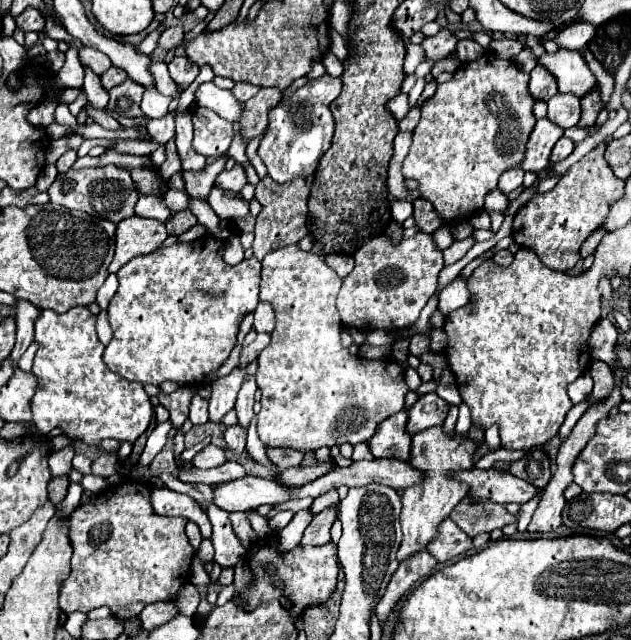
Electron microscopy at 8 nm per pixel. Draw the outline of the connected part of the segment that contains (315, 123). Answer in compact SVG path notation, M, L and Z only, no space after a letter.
M323 75L319 79L311 79L309 83L311 85L299 87L289 97L283 97L279 105L269 111L269 127L259 143L257 153L265 163L269 177L273 177L277 183L289 183L297 177L309 179L315 173L321 155L331 145L335 123L329 105L341 93L341 79Z

